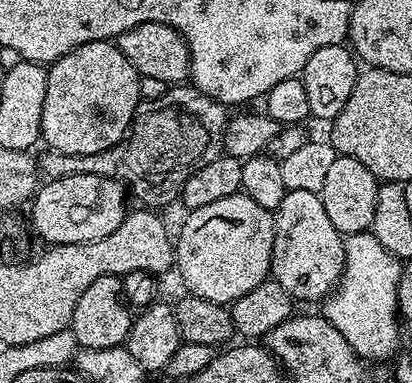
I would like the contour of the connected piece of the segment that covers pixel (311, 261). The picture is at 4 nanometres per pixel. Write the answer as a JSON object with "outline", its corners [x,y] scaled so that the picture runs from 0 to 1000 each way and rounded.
{"outline":[[[697,496],[689,522],[680,522],[680,543],[663,551],[665,561],[665,634],[660,637],[660,679],[655,710],[663,734],[689,752],[704,775],[733,789],[779,791],[794,773],[808,768],[820,734],[830,728],[830,702],[840,687],[840,637],[835,614],[796,574],[796,554],[786,554],[779,514],[757,501],[718,501]]]}

